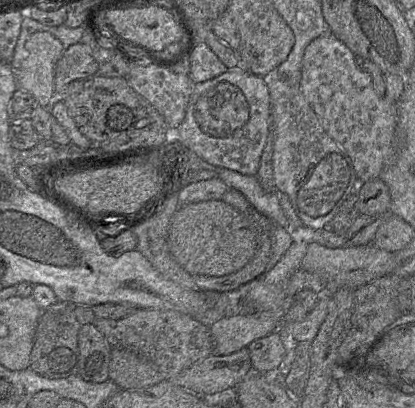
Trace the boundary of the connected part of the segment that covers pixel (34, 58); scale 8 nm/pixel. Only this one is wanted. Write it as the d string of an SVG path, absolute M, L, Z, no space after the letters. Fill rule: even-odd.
M43 31L33 33L25 44L25 59L16 71L17 87L31 93L38 106L50 108L55 101L54 70L64 50L59 39Z

